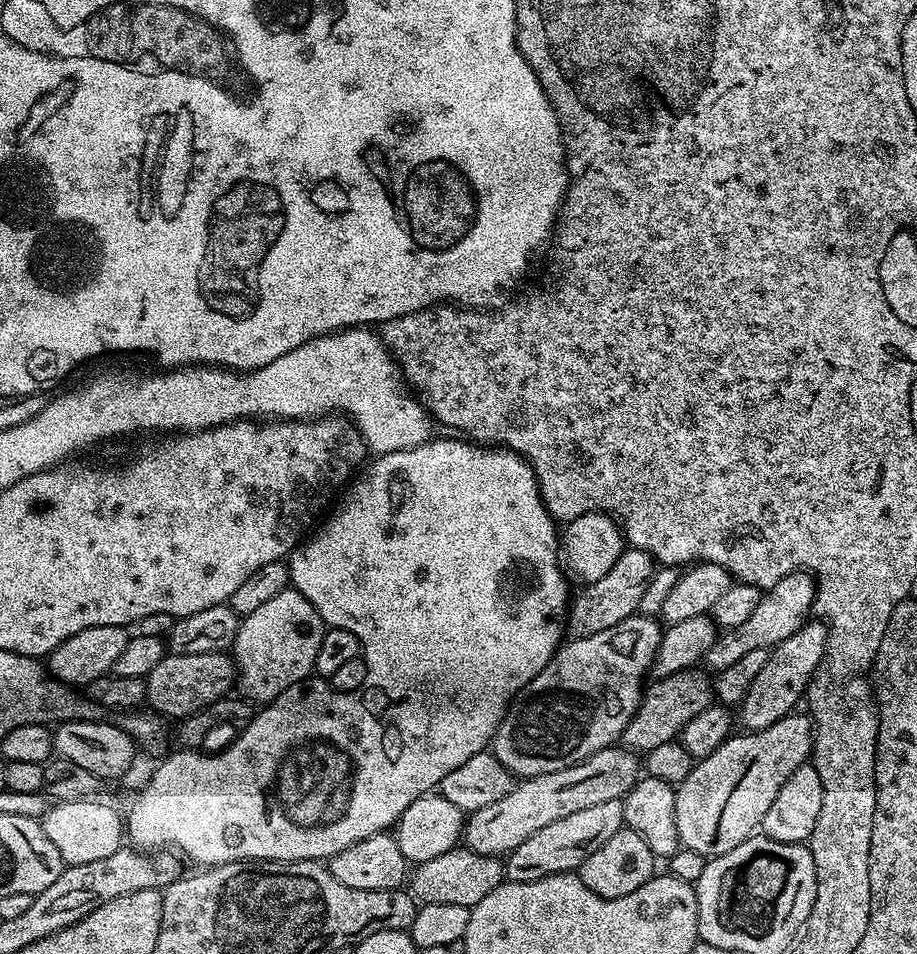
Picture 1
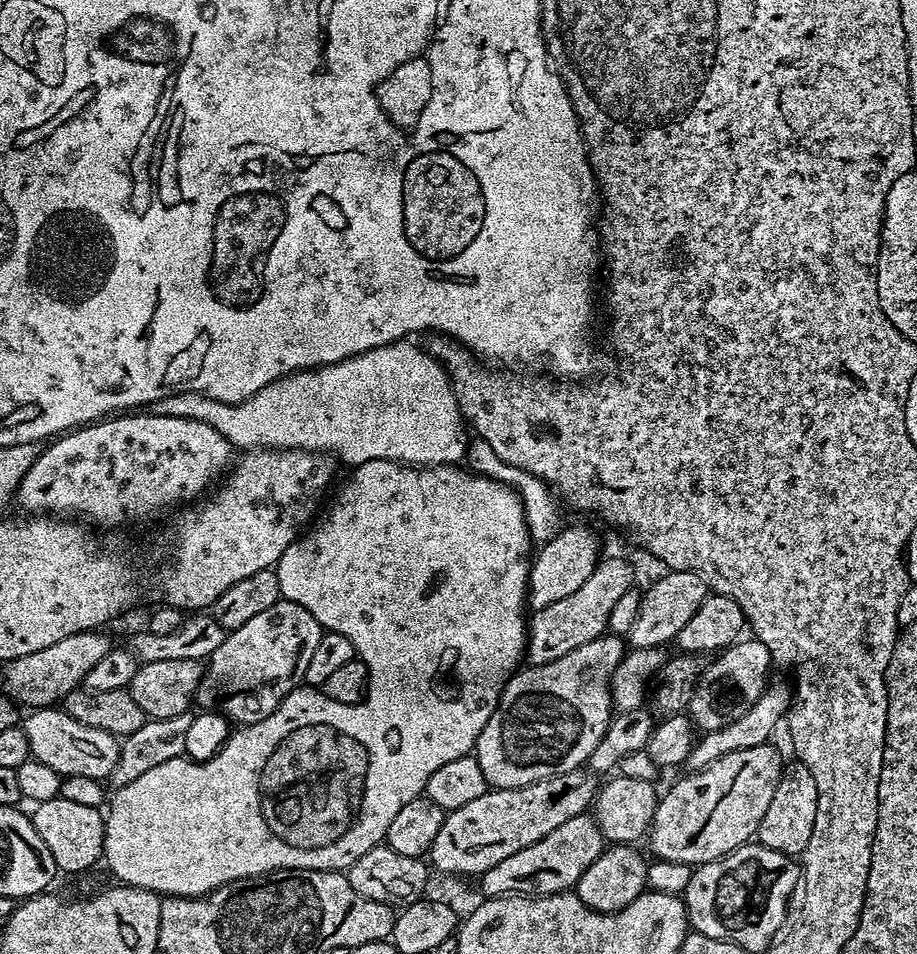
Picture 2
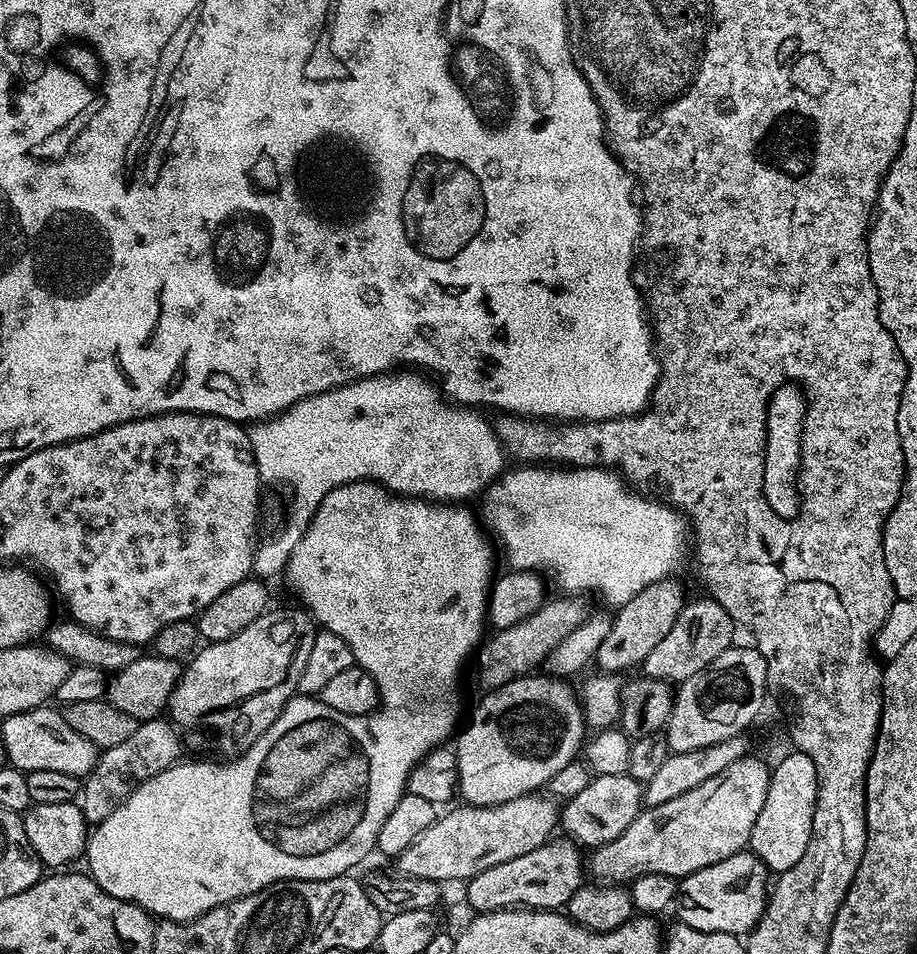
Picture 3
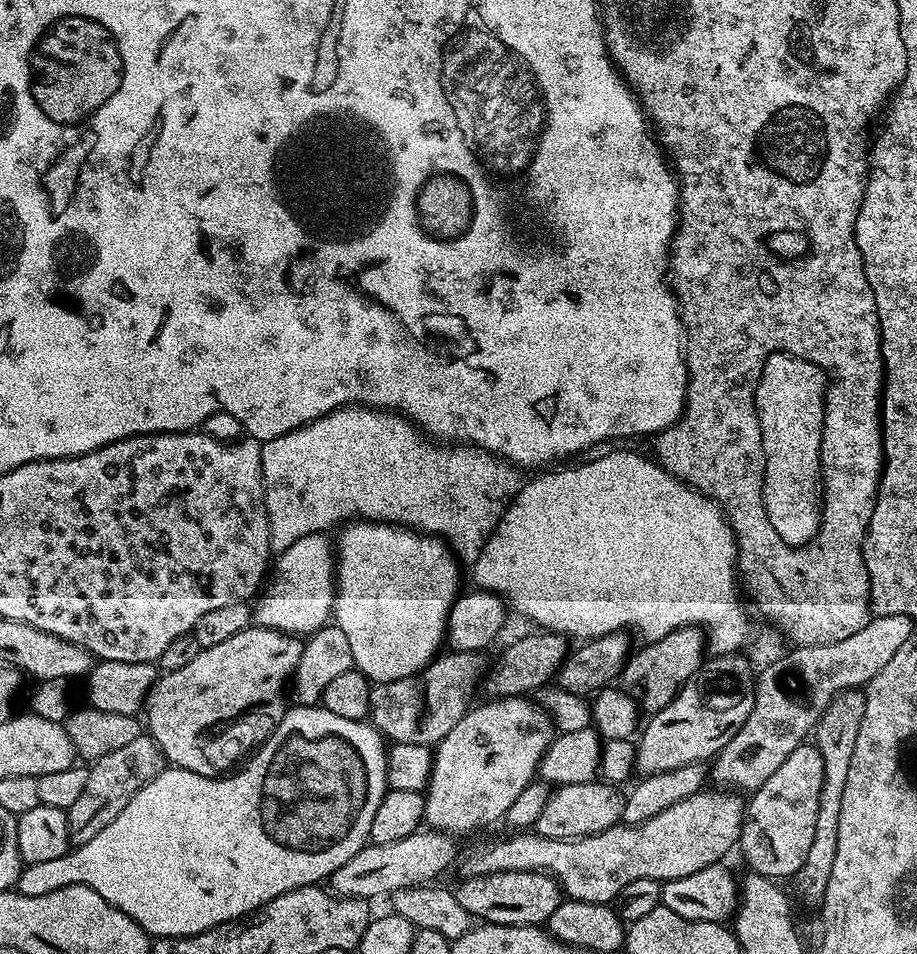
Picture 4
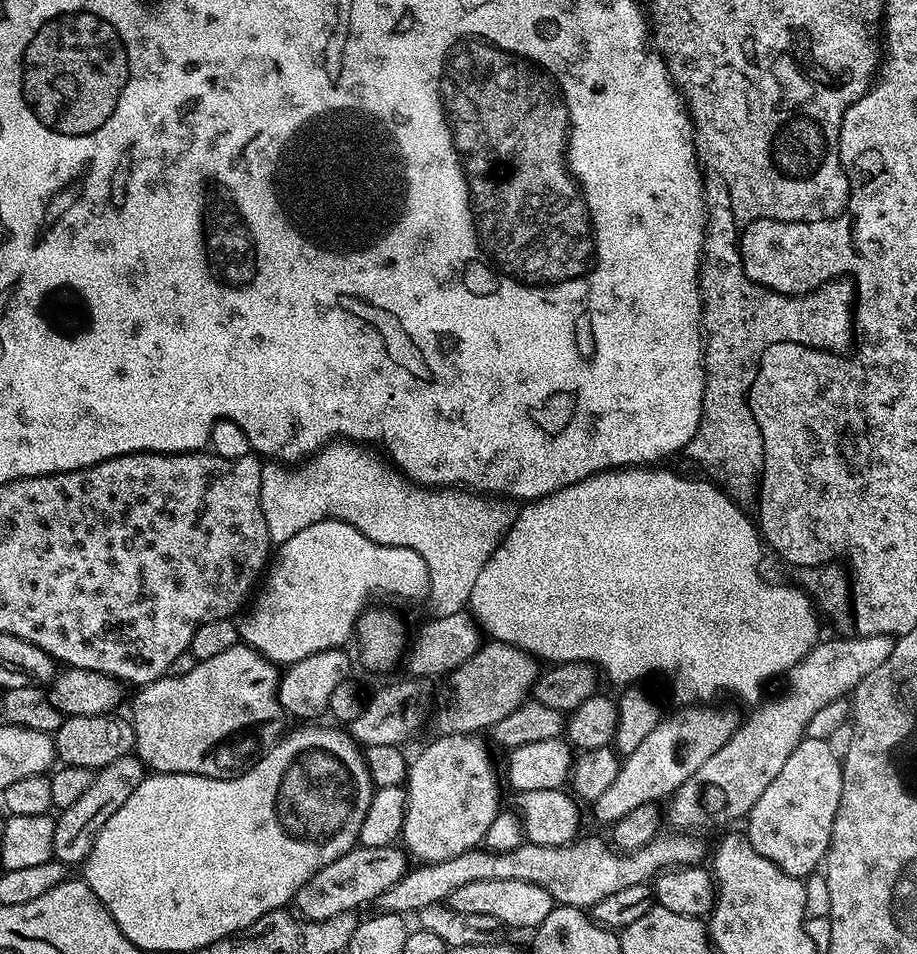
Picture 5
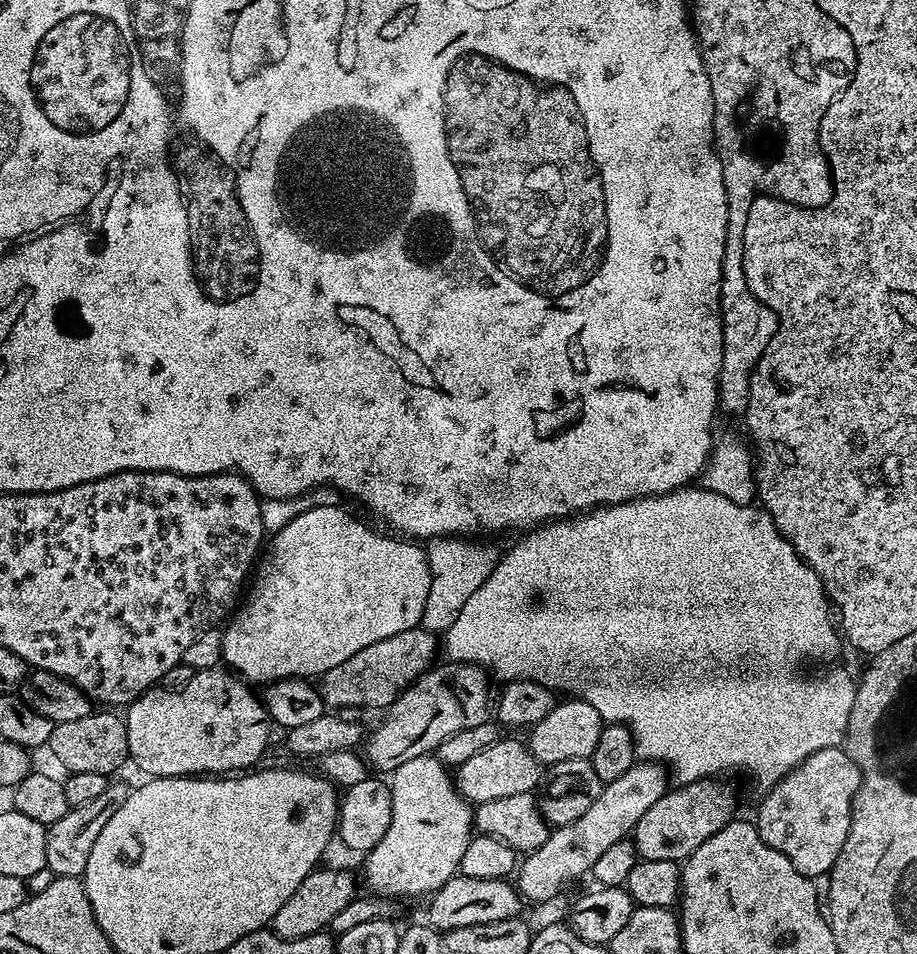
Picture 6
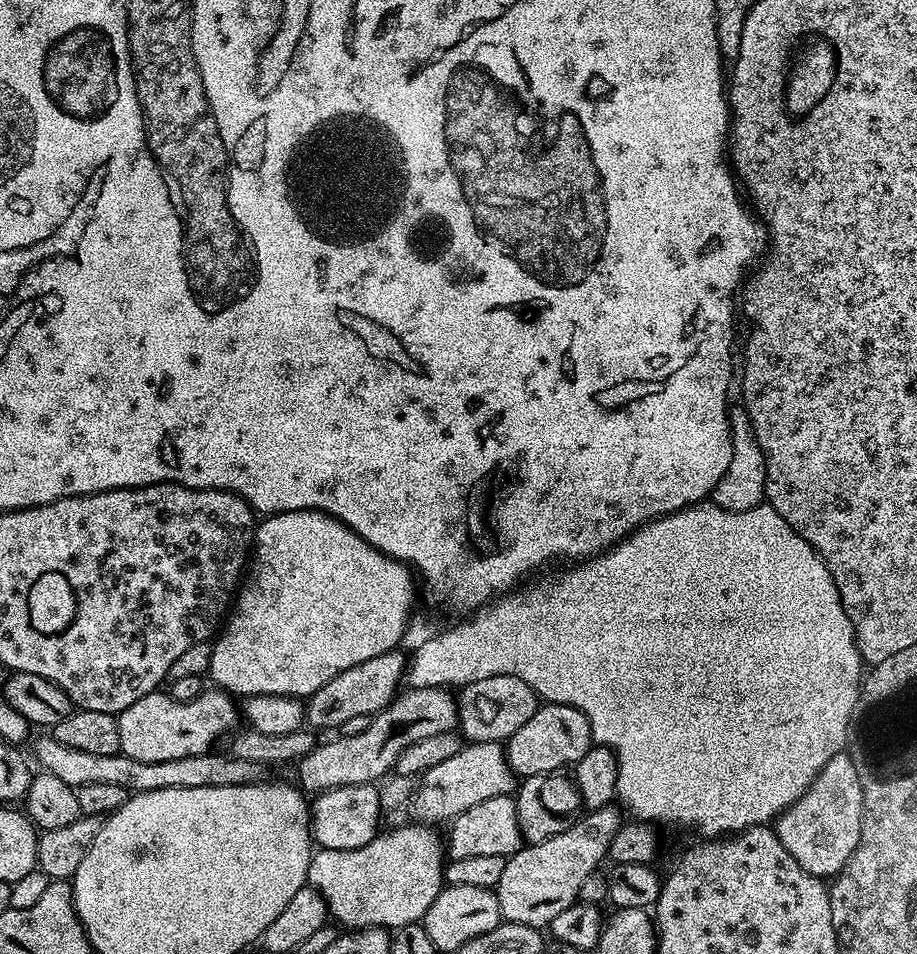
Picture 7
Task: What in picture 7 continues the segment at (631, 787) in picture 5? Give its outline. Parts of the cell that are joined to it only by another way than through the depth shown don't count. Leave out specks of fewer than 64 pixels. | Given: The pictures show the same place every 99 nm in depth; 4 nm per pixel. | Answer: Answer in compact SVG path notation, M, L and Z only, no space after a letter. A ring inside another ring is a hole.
M619 807L593 808L573 820L569 828L562 830L562 834L546 838L546 842L525 843L514 855L507 857L502 878L498 878L494 889L501 921L547 929L558 914L577 903L582 882L599 869L596 867L600 863L605 863L608 847L621 823Z

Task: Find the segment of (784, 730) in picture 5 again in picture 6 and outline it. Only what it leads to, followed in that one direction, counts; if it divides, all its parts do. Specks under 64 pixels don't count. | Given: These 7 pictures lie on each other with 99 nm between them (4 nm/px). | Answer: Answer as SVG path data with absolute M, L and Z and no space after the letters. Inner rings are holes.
M720 778L695 780L693 784L681 784L664 793L642 818L638 818L634 833L636 855L641 861L682 862L702 846L706 839L735 819L736 796Z

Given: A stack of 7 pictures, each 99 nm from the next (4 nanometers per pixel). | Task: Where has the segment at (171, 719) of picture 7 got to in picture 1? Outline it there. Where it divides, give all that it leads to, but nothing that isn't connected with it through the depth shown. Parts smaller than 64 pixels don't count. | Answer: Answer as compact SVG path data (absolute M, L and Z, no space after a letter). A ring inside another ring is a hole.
M291 586L284 588L282 594L274 594L270 602L262 602L262 606L254 610L254 614L241 619L236 640L230 649L238 673L238 688L245 692L241 693L252 702L271 702L298 681L309 679L313 675L318 646L322 646L325 631L326 625L318 610L314 610L311 602Z

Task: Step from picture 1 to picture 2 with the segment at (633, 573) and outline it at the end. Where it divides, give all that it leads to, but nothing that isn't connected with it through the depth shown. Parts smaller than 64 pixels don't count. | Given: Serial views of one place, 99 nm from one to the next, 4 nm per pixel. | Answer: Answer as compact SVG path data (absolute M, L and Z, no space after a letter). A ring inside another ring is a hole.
M612 556L601 559L596 565L594 574L574 590L574 594L562 598L559 602L550 602L550 606L535 609L527 621L528 643L526 660L529 665L554 662L554 658L562 658L562 654L570 654L570 650L578 650L578 646L586 646L586 642L594 642L594 638L605 635L610 614L614 606L626 594L626 590L634 587L632 568L624 560Z

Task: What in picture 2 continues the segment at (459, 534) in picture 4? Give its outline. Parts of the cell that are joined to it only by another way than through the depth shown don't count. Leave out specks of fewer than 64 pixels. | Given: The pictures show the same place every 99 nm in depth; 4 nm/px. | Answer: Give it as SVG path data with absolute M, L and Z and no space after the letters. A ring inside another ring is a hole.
M395 340L393 344L366 350L342 362L291 372L237 404L218 402L203 396L201 392L174 392L157 400L154 411L160 416L194 418L198 422L206 422L206 426L214 426L218 434L225 436L229 444L240 450L301 448L304 452L331 454L341 465L344 463L347 466L365 464L371 460L394 460L405 466L459 465L465 459L470 436L460 415L452 379L448 376L447 368L435 356L425 349L424 353L412 343L416 342Z

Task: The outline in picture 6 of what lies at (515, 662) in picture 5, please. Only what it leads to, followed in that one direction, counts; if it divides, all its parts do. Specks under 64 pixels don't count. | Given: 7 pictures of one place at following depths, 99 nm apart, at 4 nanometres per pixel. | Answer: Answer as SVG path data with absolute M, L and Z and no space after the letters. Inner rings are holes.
M443 662L444 664L437 663L432 666L428 671L424 672L417 678L413 684L409 685L407 689L391 705L386 708L383 713L384 721L377 726L376 729L369 731L366 736L366 745L368 744L368 760L367 763L371 765L373 769L377 768L378 771L384 772L380 774L390 774L398 766L402 766L402 762L410 762L410 758L418 758L419 756L426 756L435 753L442 742L446 742L446 738L450 738L454 734L458 734L458 730L470 730L470 726L478 726L485 723L490 716L490 696L488 700L488 679L490 679L489 673L485 671L481 665L478 664L458 664L455 662Z

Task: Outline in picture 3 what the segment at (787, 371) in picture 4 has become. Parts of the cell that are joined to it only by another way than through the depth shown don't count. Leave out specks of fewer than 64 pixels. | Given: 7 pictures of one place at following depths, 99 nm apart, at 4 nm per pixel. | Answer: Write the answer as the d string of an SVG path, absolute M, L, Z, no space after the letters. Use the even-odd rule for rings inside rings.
M795 382L783 384L768 402L768 437L764 443L764 496L774 514L784 520L795 520L800 512L799 438L806 411L806 396L801 390L800 385Z

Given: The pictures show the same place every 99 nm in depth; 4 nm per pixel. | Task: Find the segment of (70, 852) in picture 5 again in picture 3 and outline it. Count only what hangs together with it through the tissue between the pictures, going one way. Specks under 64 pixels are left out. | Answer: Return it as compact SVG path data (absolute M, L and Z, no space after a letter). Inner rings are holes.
M169 719L141 721L129 738L105 749L97 757L96 766L83 781L80 795L81 810L89 825L95 826L110 818L110 814L133 791L136 784L172 767L182 751L182 738L177 733L179 731Z

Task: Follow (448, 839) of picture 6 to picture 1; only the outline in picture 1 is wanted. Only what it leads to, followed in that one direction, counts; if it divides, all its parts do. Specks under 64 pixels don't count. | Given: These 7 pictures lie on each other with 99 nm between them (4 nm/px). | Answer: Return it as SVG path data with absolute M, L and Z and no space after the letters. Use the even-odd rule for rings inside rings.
M643 614L627 616L625 620L618 622L618 626L610 626L610 630L602 630L593 636L578 636L561 643L560 647L556 650L556 655L552 657L551 662L545 666L545 668L522 689L519 695L513 699L512 703L509 704L507 712L504 713L503 720L500 721L500 725L496 728L495 737L490 745L492 755L498 758L498 762L502 762L502 766L508 768L513 777L527 778L537 776L538 774L553 772L554 770L562 770L566 766L574 766L579 760L584 760L586 757L592 756L595 752L600 752L604 748L613 747L613 745L623 737L626 726L631 722L636 708L640 705L642 689L646 684L644 675L646 677L649 675L656 651L659 648L662 633L661 626L656 625L656 622L653 617Z

